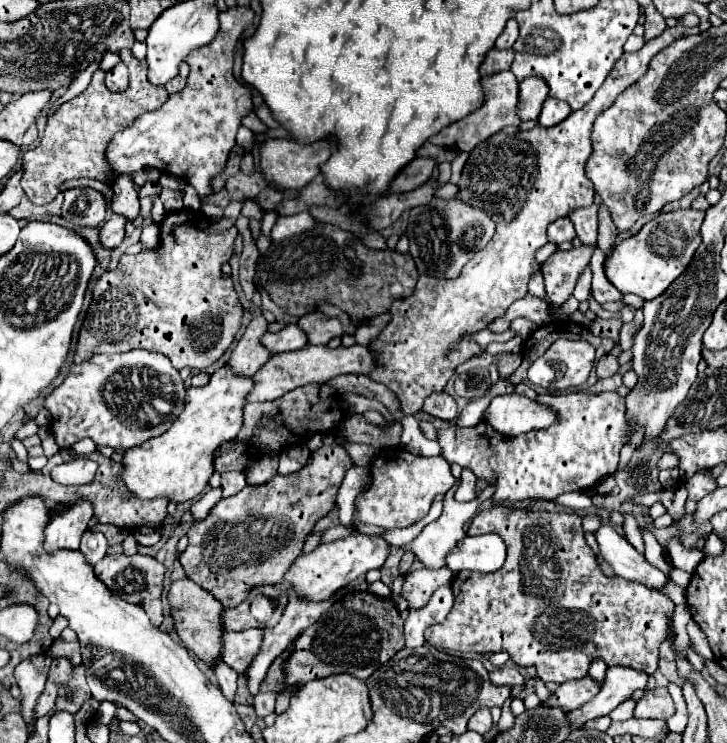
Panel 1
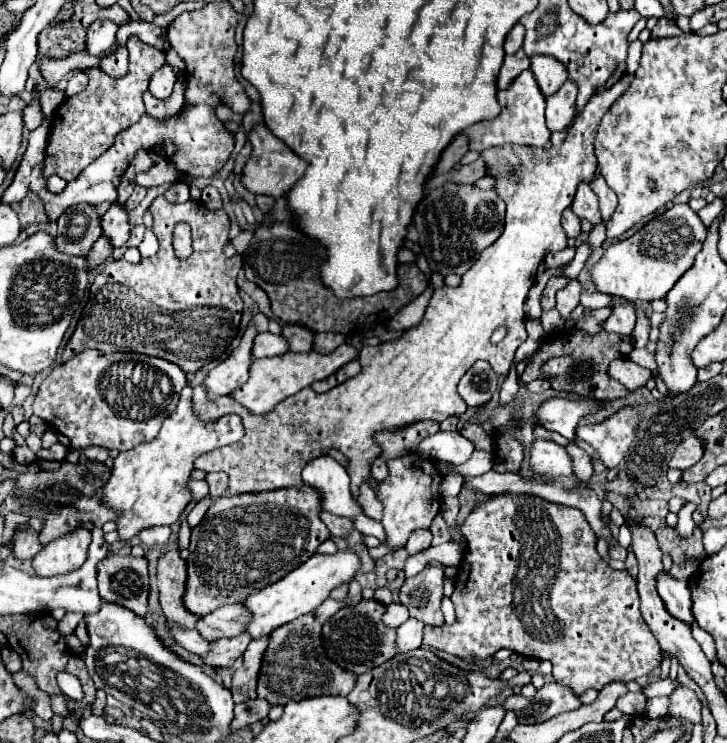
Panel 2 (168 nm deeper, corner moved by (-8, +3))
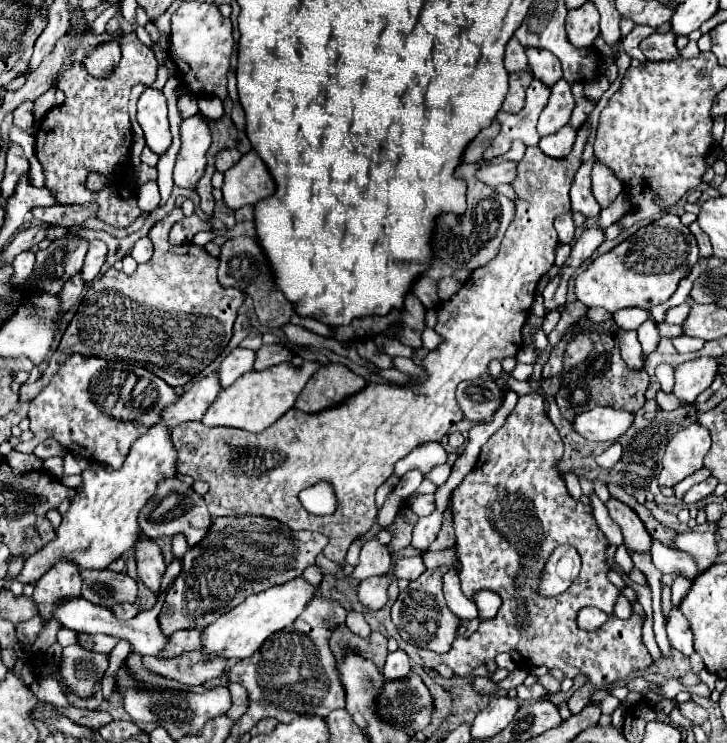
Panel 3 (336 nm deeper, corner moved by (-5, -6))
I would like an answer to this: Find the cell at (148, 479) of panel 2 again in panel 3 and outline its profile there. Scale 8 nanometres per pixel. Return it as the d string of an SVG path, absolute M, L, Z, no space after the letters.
M157 423L147 433L143 433L135 445L131 445L131 453L127 455L127 461L121 469L115 471L109 465L89 463L81 473L83 483L55 531L55 541L47 543L39 553L25 561L19 581L23 585L39 581L39 577L43 577L43 573L47 573L47 569L51 569L61 559L75 563L79 569L107 569L111 561L121 557L137 543L137 513L153 497L159 479L175 477L175 461L177 451L171 443L169 429Z

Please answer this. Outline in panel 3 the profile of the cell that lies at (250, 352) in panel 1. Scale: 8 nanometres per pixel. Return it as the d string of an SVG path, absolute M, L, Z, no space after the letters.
M215 373L193 383L191 389L185 391L179 397L179 401L175 401L175 405L167 405L163 409L159 423L169 425L169 429L173 429L175 425L185 421L199 421L207 411L207 407L215 401L219 391L221 391L221 385Z

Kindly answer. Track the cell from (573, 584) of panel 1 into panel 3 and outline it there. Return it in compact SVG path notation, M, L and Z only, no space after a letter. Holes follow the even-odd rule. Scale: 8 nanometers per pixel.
M531 393L531 395L519 397L519 401L517 401L515 409L509 413L505 425L499 431L495 431L489 437L489 441L483 445L475 469L453 491L455 547L457 547L457 555L463 563L463 569L459 573L461 589L469 599L479 589L491 589L501 595L503 605L501 605L499 613L493 619L481 623L479 629L471 637L455 639L449 653L439 655L429 649L419 649L419 655L427 669L431 669L439 663L445 663L459 677L469 675L475 667L495 659L495 655L499 655L499 653L509 653L513 657L515 665L521 669L545 665L547 669L551 669L551 667L561 669L571 679L577 675L587 675L589 683L585 687L581 687L579 691L575 691L573 697L567 701L569 711L575 715L587 705L591 693L599 691L603 685L611 685L613 681L627 677L631 671L647 669L653 663L653 659L641 639L643 619L633 613L631 619L621 621L613 613L619 591L607 579L607 573L611 571L611 565L605 557L605 549L609 547L609 541L597 527L597 523L591 515L591 507L581 501L575 501L567 493L565 483L557 471L557 463L561 457L563 457L563 441L561 441L555 425L543 413L541 395ZM559 543L569 543L579 551L581 573L563 595L541 597L535 593L537 577L541 573L541 567L547 561L547 555ZM587 605L601 609L609 617L595 631L583 631L577 627L577 613Z

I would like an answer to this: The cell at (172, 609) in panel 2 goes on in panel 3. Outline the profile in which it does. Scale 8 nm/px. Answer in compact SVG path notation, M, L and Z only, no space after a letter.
M141 533L135 543L135 561L139 581L143 581L143 585L147 585L153 593L159 593L159 579L165 573L165 563L161 549L145 533Z

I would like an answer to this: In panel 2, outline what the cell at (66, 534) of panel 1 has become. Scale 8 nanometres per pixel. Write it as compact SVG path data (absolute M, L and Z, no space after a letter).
M78 526L46 544L32 560L38 576L58 576L80 568L86 560L86 550L90 544L90 530Z

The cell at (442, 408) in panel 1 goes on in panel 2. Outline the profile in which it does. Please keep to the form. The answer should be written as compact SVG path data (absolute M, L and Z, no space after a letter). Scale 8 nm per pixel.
M479 424L468 425L461 430L461 434L474 444L476 450L495 453L494 439L488 435Z

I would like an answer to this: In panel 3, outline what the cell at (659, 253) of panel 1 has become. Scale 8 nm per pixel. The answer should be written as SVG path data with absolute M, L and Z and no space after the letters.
M667 213L641 227L611 251L593 259L591 265L575 279L577 301L585 307L603 307L609 313L625 307L651 309L675 293L679 281L687 277L697 263L697 251L693 233L679 221L677 215Z

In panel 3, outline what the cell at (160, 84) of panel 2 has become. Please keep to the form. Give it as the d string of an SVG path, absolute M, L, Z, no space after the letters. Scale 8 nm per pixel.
M147 87L137 103L137 121L145 133L147 147L163 155L171 145L169 121L167 121L167 99L163 91L155 91Z

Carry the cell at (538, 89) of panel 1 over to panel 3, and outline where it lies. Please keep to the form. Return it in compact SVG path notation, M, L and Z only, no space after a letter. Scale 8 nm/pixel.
M525 49L525 53L531 65L533 77L541 79L545 85L553 87L563 77L561 63L553 53L547 53L545 49Z

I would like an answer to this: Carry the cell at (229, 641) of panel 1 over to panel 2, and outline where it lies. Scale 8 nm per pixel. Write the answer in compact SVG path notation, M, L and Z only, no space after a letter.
M240 634L240 636L234 636L234 638L218 638L218 640L212 642L212 650L204 658L204 662L210 664L212 668L232 666L234 660L238 660L246 652L246 646L250 642L252 640L246 634Z

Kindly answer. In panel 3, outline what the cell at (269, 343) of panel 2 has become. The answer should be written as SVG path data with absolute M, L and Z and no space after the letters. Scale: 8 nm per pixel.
M237 347L233 349L221 363L221 367L217 369L217 377L219 377L219 385L225 389L229 387L237 377L241 377L243 373L253 369L253 361L255 361L255 351L251 349L243 349Z

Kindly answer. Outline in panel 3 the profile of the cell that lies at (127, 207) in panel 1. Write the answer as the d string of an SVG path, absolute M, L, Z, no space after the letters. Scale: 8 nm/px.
M91 241L89 243L89 251L87 251L87 257L85 257L85 263L83 263L83 269L81 269L81 277L85 283L93 281L97 275L99 275L99 269L101 265L105 263L105 257L107 257L107 247L103 241Z

